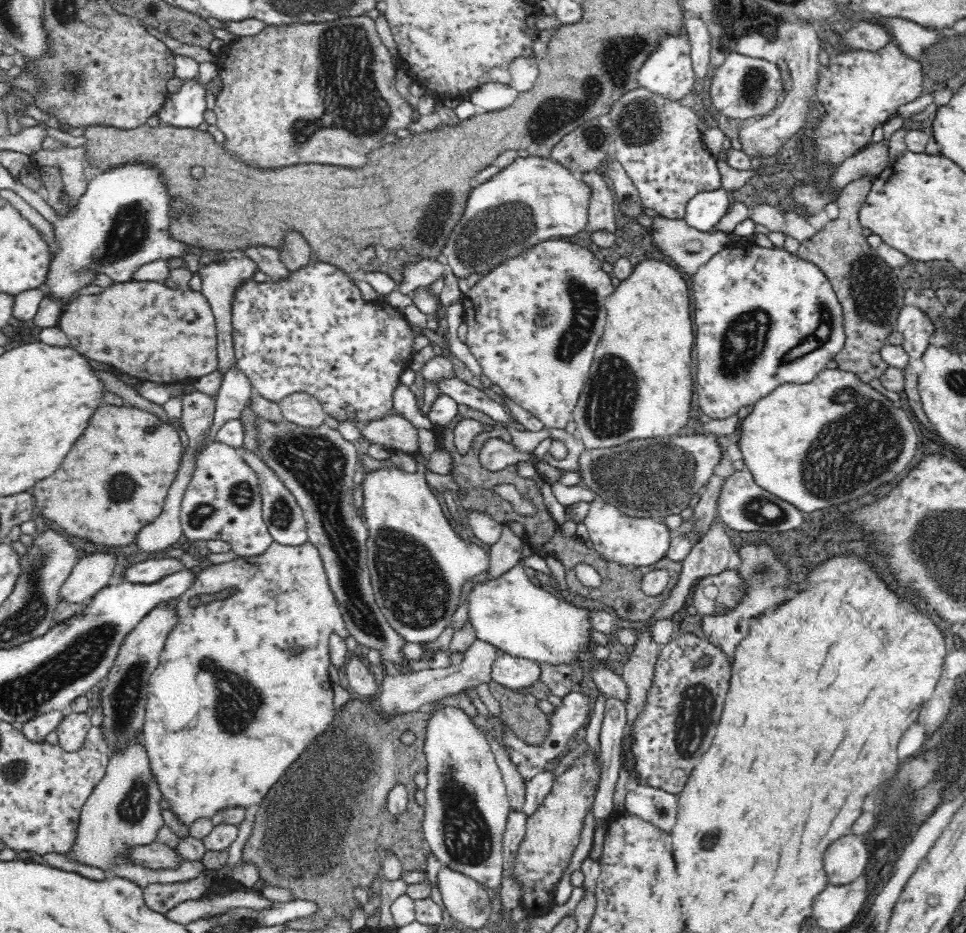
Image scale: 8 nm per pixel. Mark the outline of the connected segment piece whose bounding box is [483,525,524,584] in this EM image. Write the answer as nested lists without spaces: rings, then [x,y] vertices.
[[[504,525],[504,532],[496,544],[491,545],[490,560],[483,584],[500,581],[524,556],[524,546],[521,538],[516,536],[508,526]]]

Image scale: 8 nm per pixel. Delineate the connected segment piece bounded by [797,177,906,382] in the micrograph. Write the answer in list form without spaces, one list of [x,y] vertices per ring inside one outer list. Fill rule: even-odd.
[[[869,177],[848,183],[837,200],[839,217],[801,240],[797,250],[800,256],[815,261],[824,269],[843,307],[847,343],[834,359],[838,368],[855,372],[867,382],[879,379],[888,370],[889,365],[880,352],[886,344],[890,344],[892,332],[898,330],[898,316],[906,302],[906,285],[902,284],[902,277],[876,252],[876,248],[868,244],[868,236],[862,234],[859,208],[871,180],[872,177]]]

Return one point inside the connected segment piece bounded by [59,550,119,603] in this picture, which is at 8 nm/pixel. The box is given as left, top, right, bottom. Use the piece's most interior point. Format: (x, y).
(94, 572)

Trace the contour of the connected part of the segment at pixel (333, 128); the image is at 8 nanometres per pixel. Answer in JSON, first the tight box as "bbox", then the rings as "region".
{"bbox":[213,15,415,172],"region":[[[366,15],[358,16],[358,18],[340,18],[340,20],[322,24],[298,24],[292,28],[280,28],[280,31],[275,28],[264,27],[254,36],[237,38],[223,48],[217,64],[217,71],[222,78],[222,90],[215,96],[213,111],[217,116],[217,127],[226,138],[224,145],[228,151],[236,152],[238,155],[242,155],[244,159],[255,161],[262,167],[322,164],[329,167],[345,168],[353,172],[362,170],[374,158],[374,152],[386,145],[384,140],[388,136],[392,136],[400,130],[410,131],[410,124],[415,122],[411,105],[400,96],[396,89],[396,73],[391,60],[392,56],[376,32],[374,20]]]}

